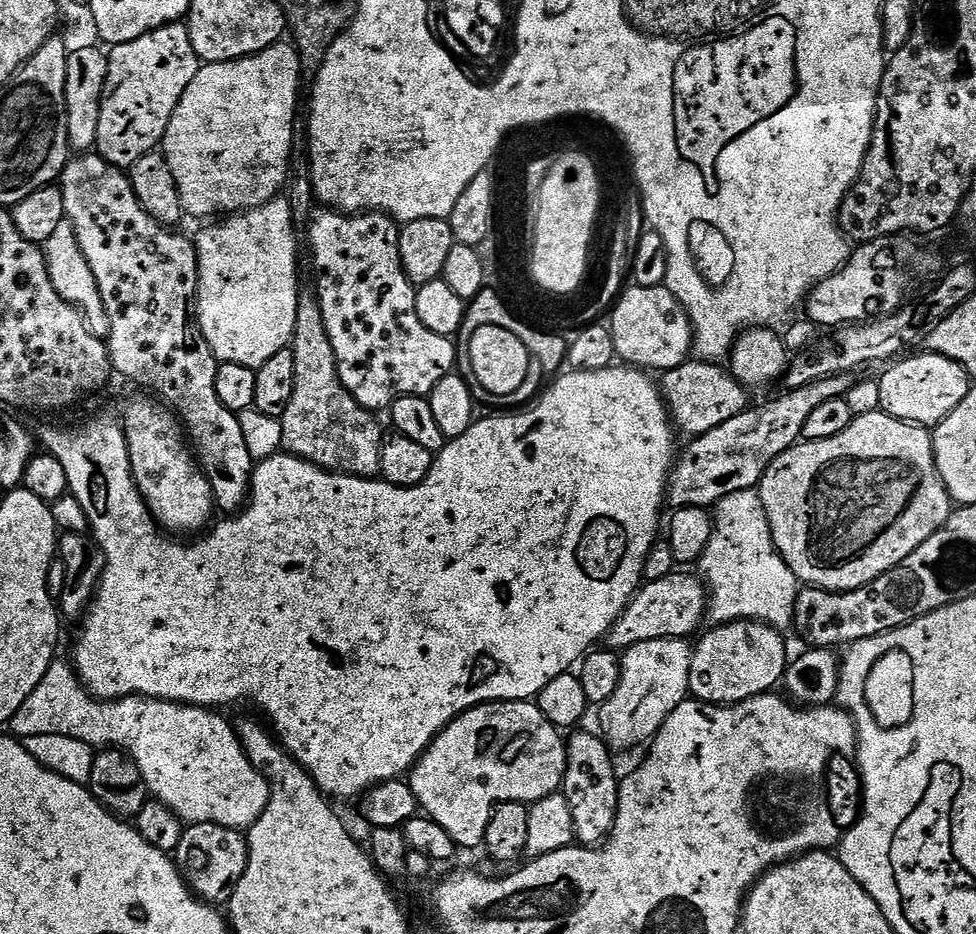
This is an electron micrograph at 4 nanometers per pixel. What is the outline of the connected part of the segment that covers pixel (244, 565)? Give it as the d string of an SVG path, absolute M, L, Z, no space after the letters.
M631 366L616 367L599 368L593 372L587 370L565 371L553 379L557 380L553 382L552 388L545 387L543 389L542 395L531 407L527 410L517 411L520 412L517 416L488 416L485 420L477 419L468 427L466 434L447 441L444 448L435 453L430 474L421 484L413 488L394 486L390 481L383 478L350 476L346 473L328 471L316 464L312 464L308 460L304 460L302 457L291 454L277 454L261 460L253 467L252 487L248 490L248 498L244 507L235 514L228 514L220 518L224 520L218 521L219 519L217 519L211 525L210 530L201 535L205 536L197 544L188 545L171 544L167 540L169 537L165 535L160 525L156 523L156 518L153 516L152 511L148 509L148 504L141 498L138 486L132 477L124 426L117 417L115 420L110 413L104 412L101 416L90 417L85 424L80 424L77 428L46 429L44 432L44 444L48 448L45 449L54 458L58 458L58 462L62 462L68 479L68 491L74 498L78 498L78 502L82 502L82 506L88 515L90 535L97 549L102 553L100 582L95 589L90 611L83 617L83 620L85 619L84 625L80 628L80 637L76 640L76 649L73 650L72 656L70 655L70 660L76 669L77 676L80 677L81 682L84 683L89 693L98 700L121 700L123 696L149 696L155 700L172 700L175 704L197 704L200 708L211 708L213 710L224 710L227 704L236 704L239 700L253 700L258 707L264 708L265 714L272 719L272 724L270 723L271 731L276 739L280 741L282 747L288 751L289 756L293 756L312 775L312 780L316 783L317 788L328 798L337 796L340 800L352 800L356 796L357 799L363 797L369 788L374 788L377 784L387 780L401 779L405 774L411 773L412 767L415 766L424 751L431 746L435 736L455 716L468 711L469 708L476 708L479 704L491 704L502 700L531 701L542 690L542 686L546 686L546 682L551 682L554 678L558 678L558 674L562 674L569 671L573 666L579 665L589 649L599 645L596 643L599 640L601 643L607 637L616 619L624 613L624 607L631 602L633 596L636 595L641 587L646 554L658 539L656 531L659 528L661 531L662 528L660 511L666 508L668 480L673 470L674 461L678 456L678 446L676 448L677 433L674 431L674 425L668 415L668 409L657 381L655 384L651 380L651 378L653 379L651 375Z

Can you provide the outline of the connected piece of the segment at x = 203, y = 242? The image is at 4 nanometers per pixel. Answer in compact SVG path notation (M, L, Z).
M281 194L249 212L229 215L225 224L212 222L209 228L194 236L198 264L194 319L220 364L257 369L292 343L302 287L296 273L296 228L292 225L292 204L286 196Z

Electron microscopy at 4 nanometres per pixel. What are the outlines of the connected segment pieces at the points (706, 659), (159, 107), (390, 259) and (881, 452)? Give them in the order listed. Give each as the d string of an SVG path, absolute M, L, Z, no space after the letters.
M731 620L711 629L692 648L690 662L689 693L697 700L705 700L707 704L737 704L755 696L762 696L773 691L772 688L784 679L784 670L788 667L790 652L784 649L784 640L779 631L762 624L758 620Z
M183 23L167 24L153 32L142 34L142 38L134 38L125 44L117 44L107 53L108 73L106 86L102 94L102 106L98 114L98 138L95 151L108 164L121 170L130 170L148 152L157 151L161 147L166 126L170 126L170 118L190 82L194 82L194 74L202 67L202 61L190 42L190 34Z
M320 210L320 213L313 218L312 225L308 228L308 244L312 247L312 264L316 267L314 295L319 301L326 334L329 335L330 344L336 355L337 374L349 394L364 408L375 414L382 413L383 408L384 411L391 409L392 404L400 396L427 397L428 393L434 390L434 386L438 386L438 382L442 382L442 378L449 375L456 366L456 344L447 336L439 336L430 330L426 330L426 326L422 326L422 322L418 322L414 310L416 288L408 281L408 275L405 274L400 265L400 234L395 227L391 228L393 224L392 217L383 214L345 214L335 210Z
M883 410L857 415L834 438L804 440L774 458L760 479L760 501L768 515L772 541L801 585L849 592L898 566L954 511L954 501L938 474L932 432L922 424L907 424Z

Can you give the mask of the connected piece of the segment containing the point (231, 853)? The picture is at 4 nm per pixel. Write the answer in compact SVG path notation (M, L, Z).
M189 824L174 853L176 869L205 904L223 905L234 894L234 886L242 882L248 861L248 837L241 829L217 824Z

